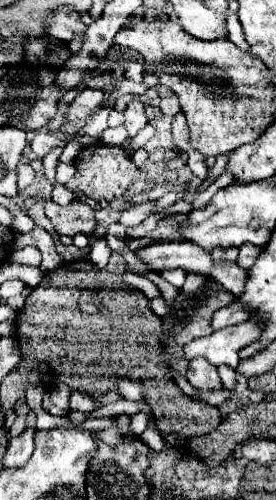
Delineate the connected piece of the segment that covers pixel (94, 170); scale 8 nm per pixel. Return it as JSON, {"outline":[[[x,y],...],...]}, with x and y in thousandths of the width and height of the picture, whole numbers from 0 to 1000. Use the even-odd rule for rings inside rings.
{"outline":[[[366,282],[293,298],[264,330],[272,330],[279,346],[272,346],[272,354],[236,374],[250,382],[272,382],[272,386],[301,382],[315,394],[344,398],[351,406],[359,402],[409,402],[409,398],[446,394],[460,374],[489,358],[504,358],[504,338],[482,330],[475,314],[460,314],[431,294],[402,294],[402,290],[380,290]]]}

